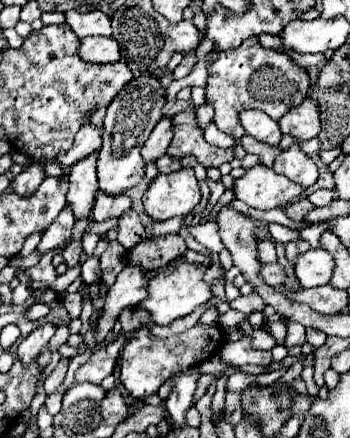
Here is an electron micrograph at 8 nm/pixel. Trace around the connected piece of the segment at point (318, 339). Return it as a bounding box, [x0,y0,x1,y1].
[306,327,326,349]

